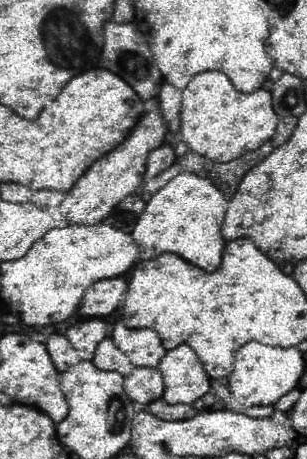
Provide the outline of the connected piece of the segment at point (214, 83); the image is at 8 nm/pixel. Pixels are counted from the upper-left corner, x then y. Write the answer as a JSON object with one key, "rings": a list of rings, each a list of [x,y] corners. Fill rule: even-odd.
{"rings":[[[221,70],[199,72],[183,90],[183,126],[181,138],[191,150],[217,162],[239,158],[241,154],[259,148],[277,128],[277,114],[273,112],[271,92],[255,90],[243,94],[235,90],[231,80]]]}

